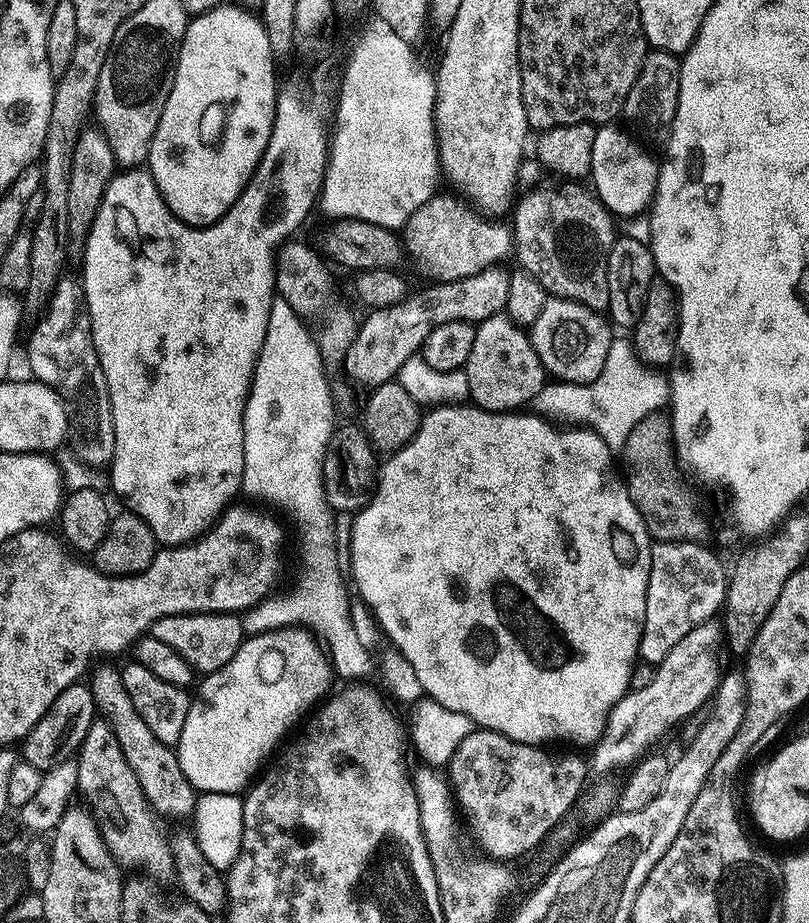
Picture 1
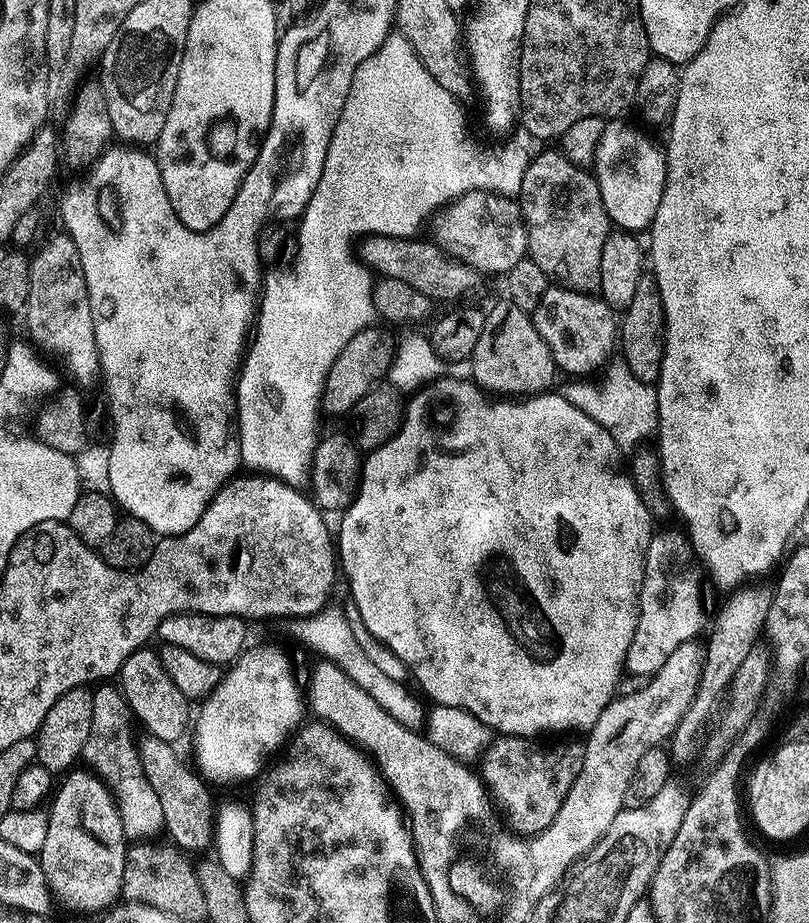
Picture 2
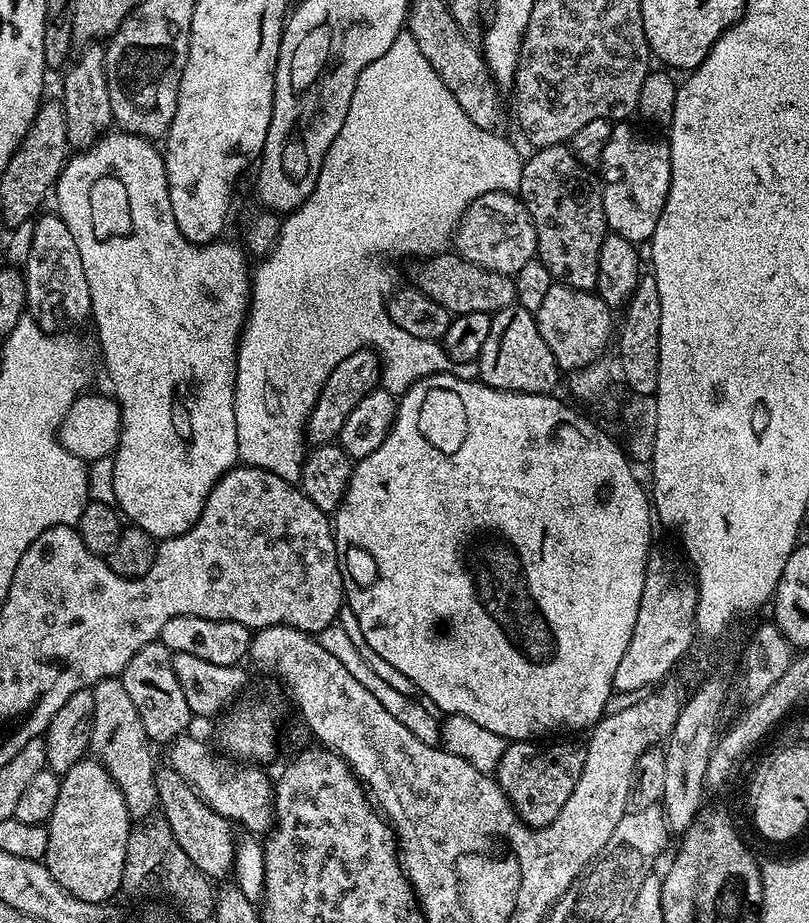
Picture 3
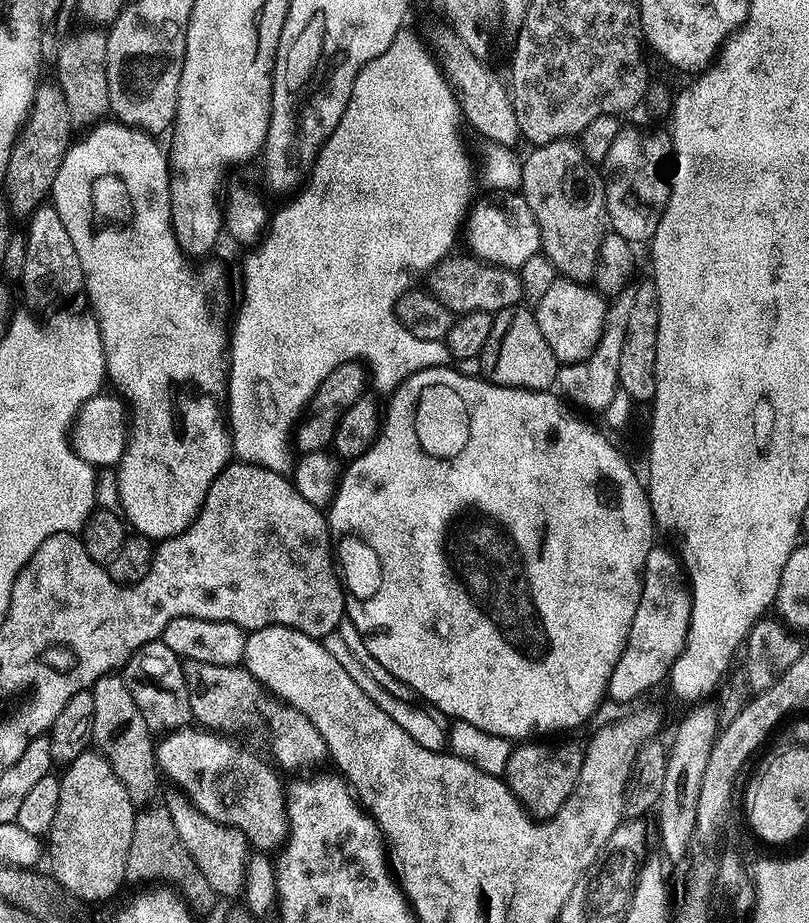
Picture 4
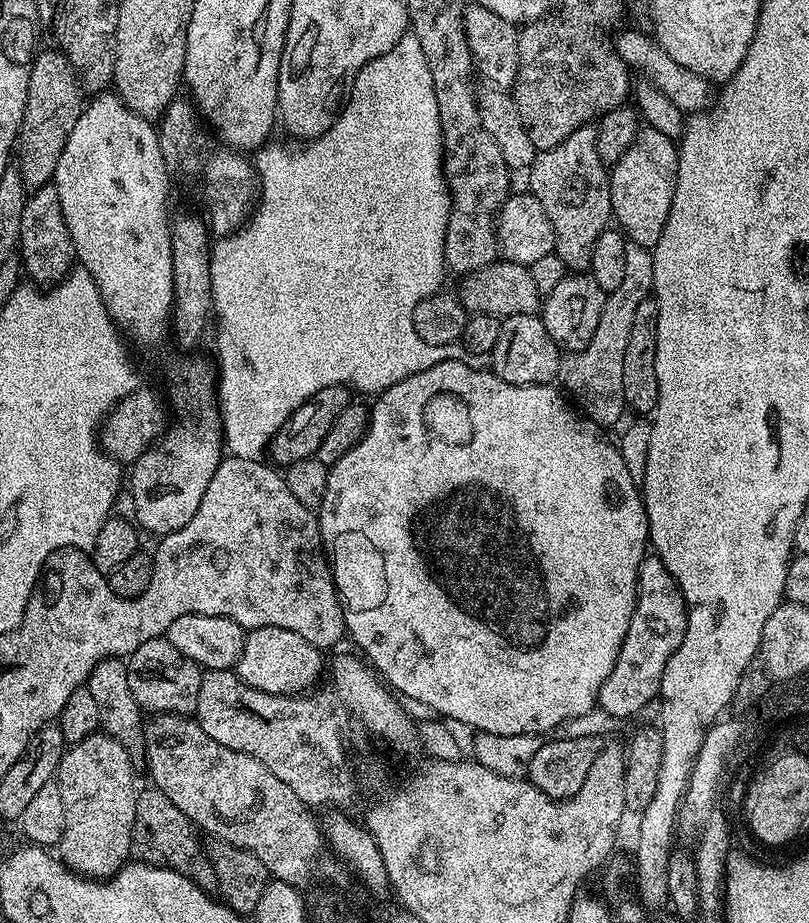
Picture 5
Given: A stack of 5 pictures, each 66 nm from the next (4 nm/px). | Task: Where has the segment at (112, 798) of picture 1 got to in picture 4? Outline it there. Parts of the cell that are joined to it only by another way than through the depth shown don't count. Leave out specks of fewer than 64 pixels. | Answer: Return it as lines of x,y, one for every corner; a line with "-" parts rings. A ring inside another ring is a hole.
109,674
98,678
90,691
94,698
92,738
95,747
114,766
118,778
122,778
122,786
126,786
126,794
130,794
133,804
147,805
155,797
152,795
156,792
156,783
162,780
162,773
156,766
157,741
154,733
146,726
146,718
142,718
142,710
138,710
123,675

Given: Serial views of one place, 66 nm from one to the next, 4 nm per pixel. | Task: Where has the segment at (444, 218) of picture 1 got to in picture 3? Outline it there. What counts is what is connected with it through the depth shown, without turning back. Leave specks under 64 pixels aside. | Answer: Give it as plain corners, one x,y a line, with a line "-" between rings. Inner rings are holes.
487,192
469,201
454,229
455,251
490,272
515,274
536,256
536,228
519,195

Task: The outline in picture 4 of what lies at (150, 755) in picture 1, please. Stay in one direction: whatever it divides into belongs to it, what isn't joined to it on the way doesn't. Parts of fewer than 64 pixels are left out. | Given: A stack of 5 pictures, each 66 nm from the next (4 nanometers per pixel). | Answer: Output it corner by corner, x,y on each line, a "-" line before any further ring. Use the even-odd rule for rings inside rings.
173,793
168,800
166,799
166,807
170,810
170,818
174,818
174,827
178,829
178,838
182,838
182,846
190,850
190,858
198,862
198,870
202,870
202,875
205,876
206,882
210,882
217,897
236,895
239,897
245,891
245,885
250,877
248,839
236,828
228,828
225,824
206,818
189,803
187,797

